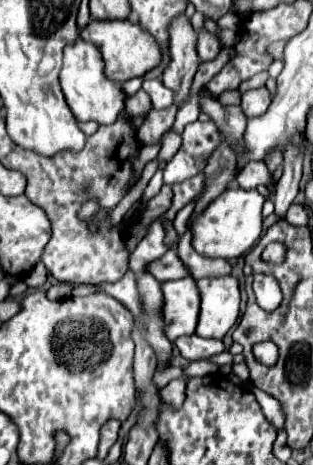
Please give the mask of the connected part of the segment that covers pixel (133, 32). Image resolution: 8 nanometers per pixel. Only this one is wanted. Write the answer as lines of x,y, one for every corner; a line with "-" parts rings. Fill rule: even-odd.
92,19
84,29
82,29
82,39
92,41
100,51
102,57
106,61
106,77
110,81
128,81
134,77
144,77
148,71
152,71
154,67
160,65
162,61
162,49
160,45
154,43
154,39
150,39
150,35
146,35
146,31
142,31
142,27
138,27
138,23
132,23
128,19
124,21
96,21

